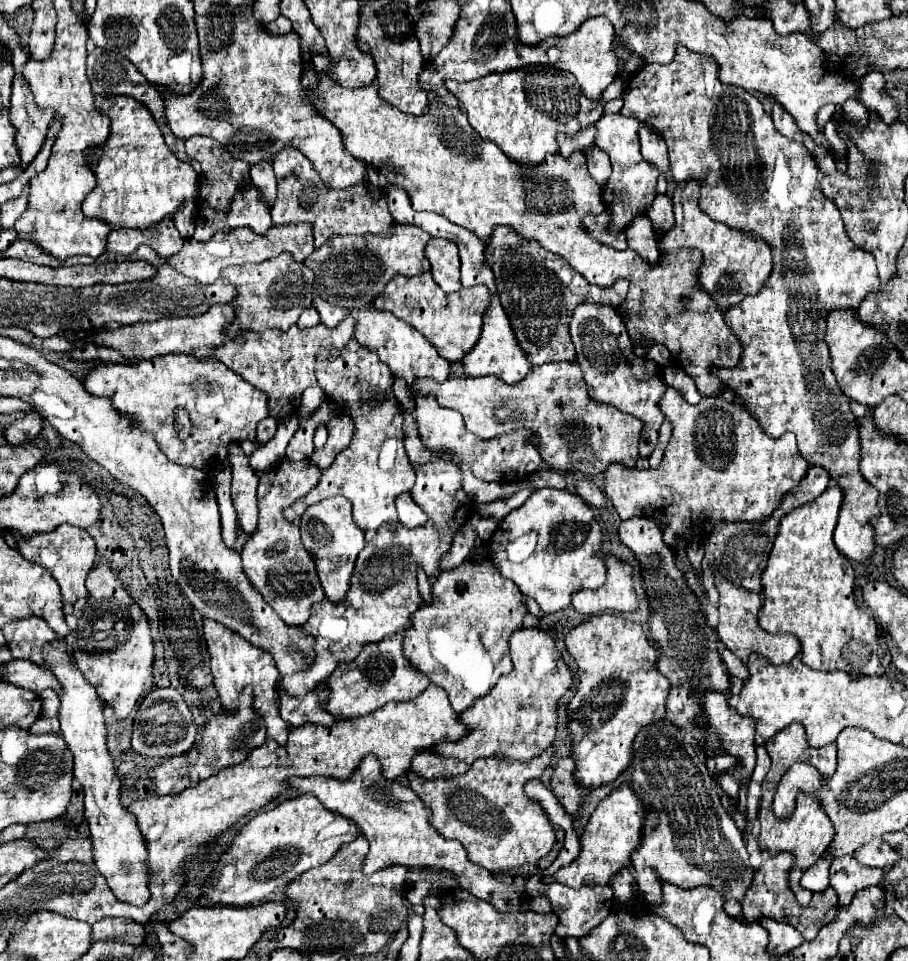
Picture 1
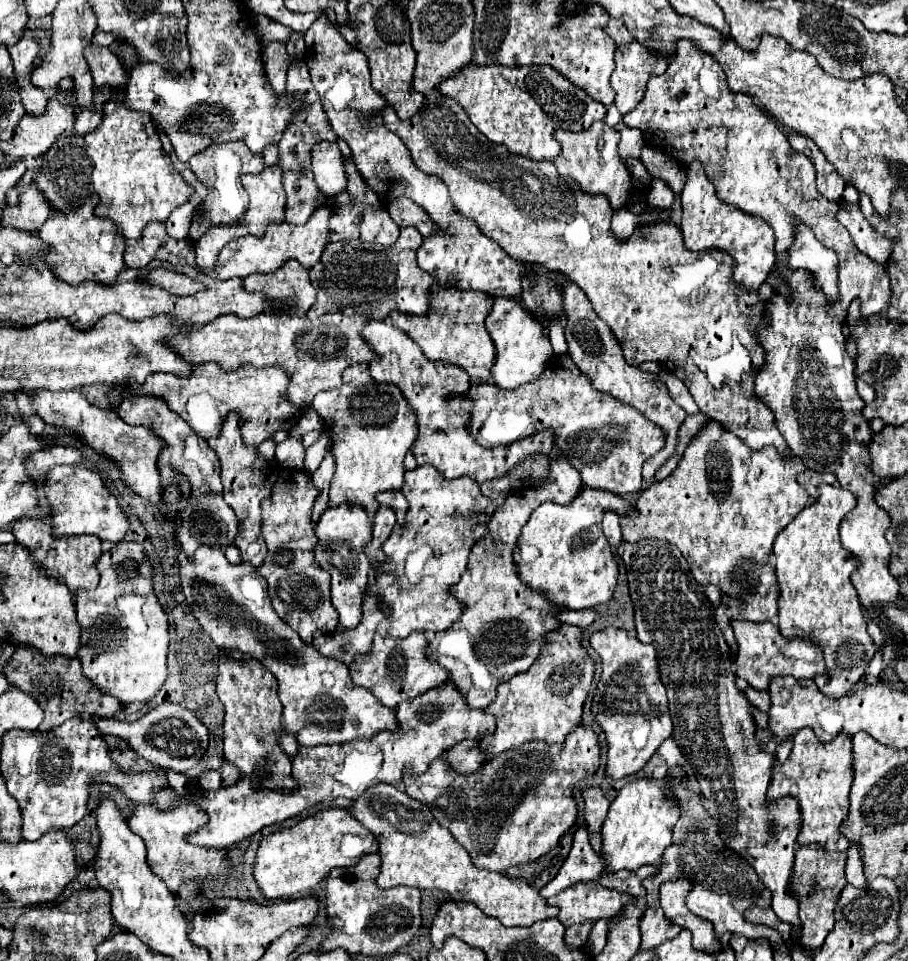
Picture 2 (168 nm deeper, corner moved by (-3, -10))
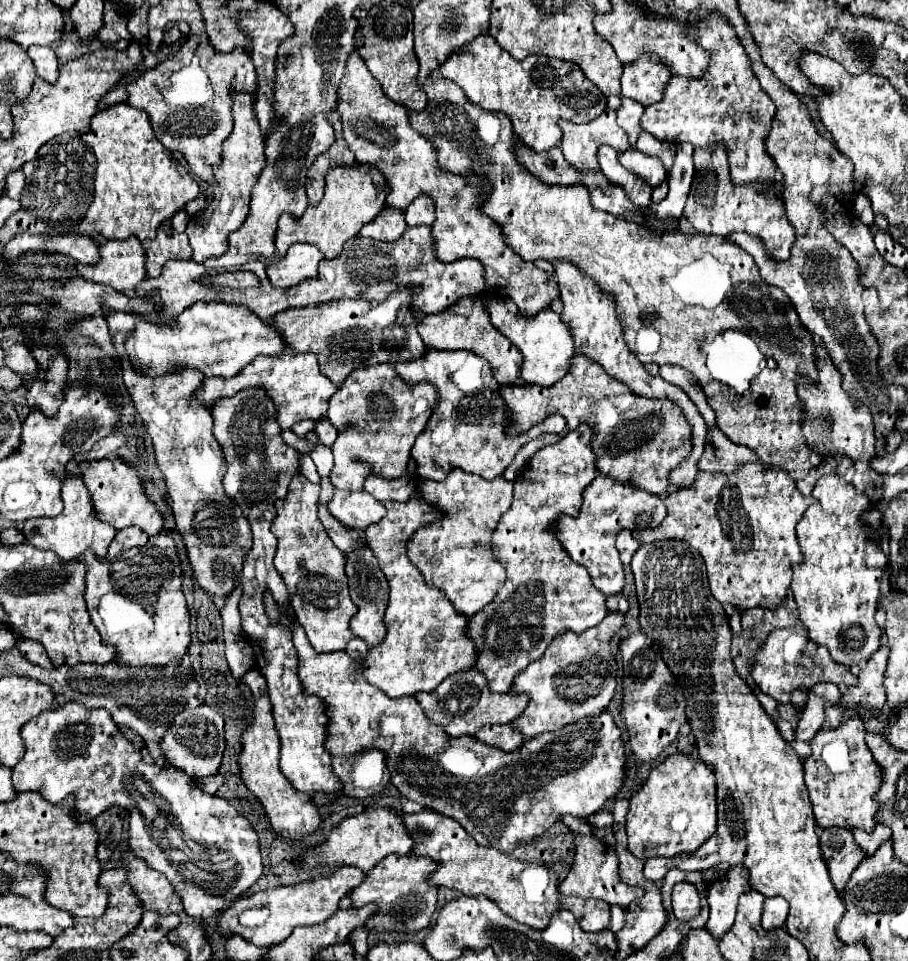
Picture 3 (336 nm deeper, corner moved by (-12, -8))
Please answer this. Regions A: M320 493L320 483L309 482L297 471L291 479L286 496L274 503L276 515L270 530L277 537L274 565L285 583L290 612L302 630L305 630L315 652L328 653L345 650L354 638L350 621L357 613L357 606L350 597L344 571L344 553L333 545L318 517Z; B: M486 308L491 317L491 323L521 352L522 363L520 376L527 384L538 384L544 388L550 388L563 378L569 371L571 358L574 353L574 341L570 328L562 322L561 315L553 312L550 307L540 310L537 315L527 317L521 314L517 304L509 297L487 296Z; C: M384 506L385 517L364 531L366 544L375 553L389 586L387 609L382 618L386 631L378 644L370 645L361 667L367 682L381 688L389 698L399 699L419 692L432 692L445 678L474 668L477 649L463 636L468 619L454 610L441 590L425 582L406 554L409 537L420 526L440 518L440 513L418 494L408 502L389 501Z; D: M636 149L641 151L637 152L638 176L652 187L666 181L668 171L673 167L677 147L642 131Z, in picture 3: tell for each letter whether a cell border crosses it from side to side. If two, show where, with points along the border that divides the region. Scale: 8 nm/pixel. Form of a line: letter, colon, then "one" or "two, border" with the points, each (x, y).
A: one
B: one
C: one
D: two, border (641, 152), (655, 157), (667, 171)

